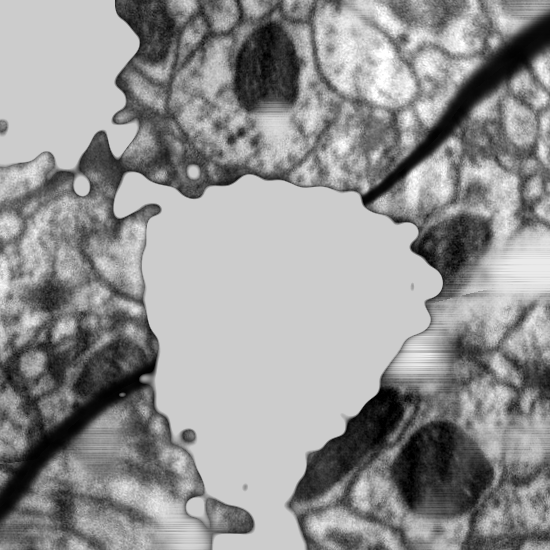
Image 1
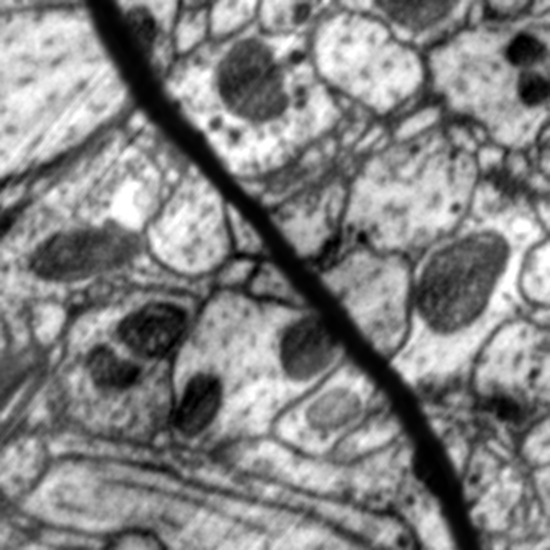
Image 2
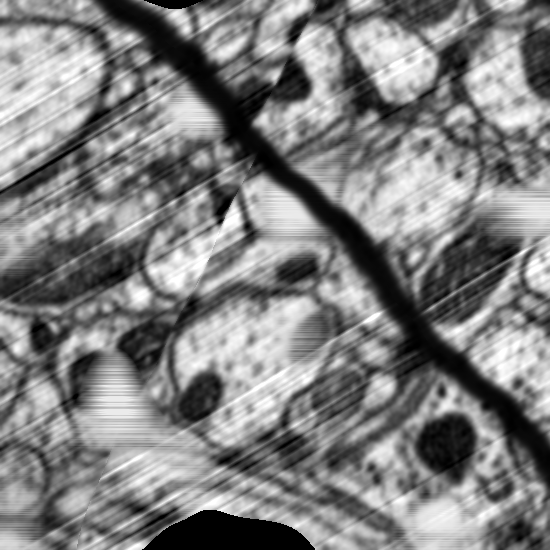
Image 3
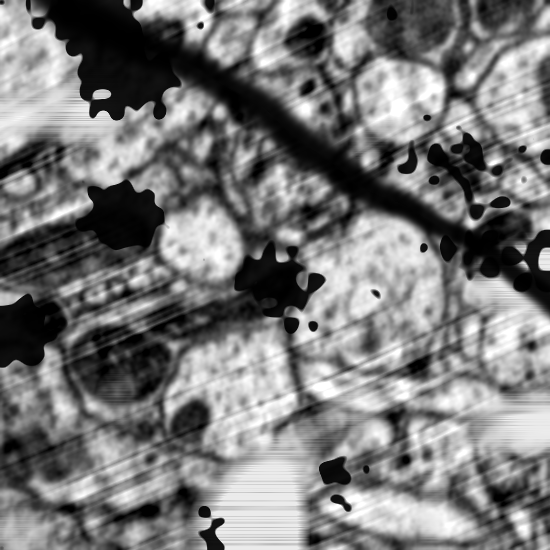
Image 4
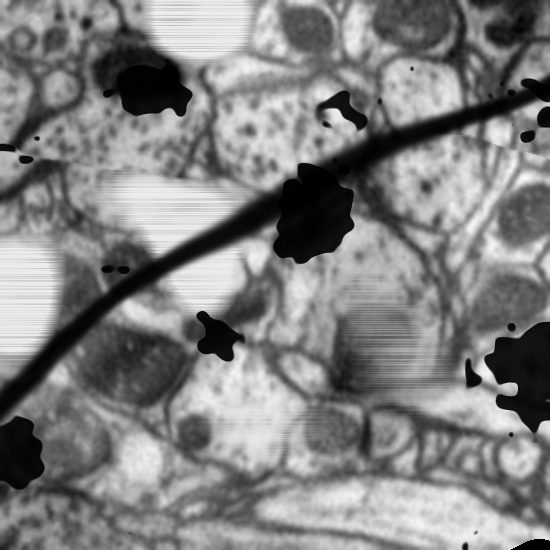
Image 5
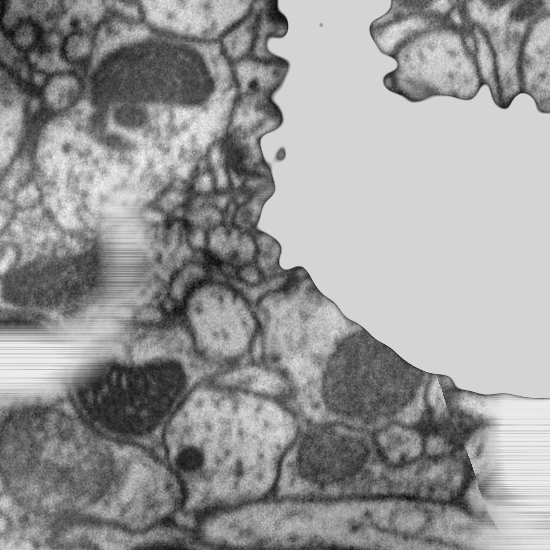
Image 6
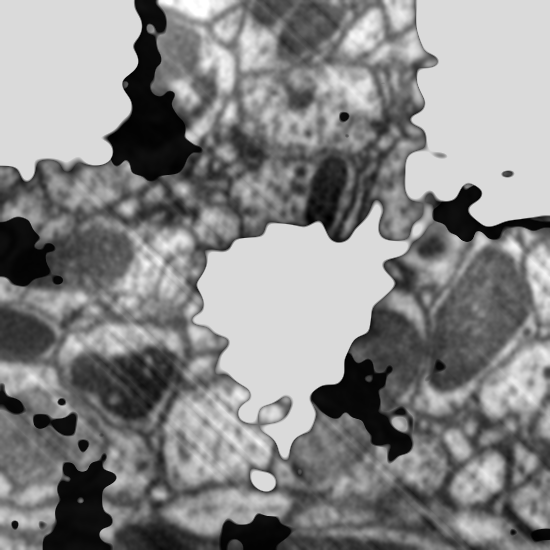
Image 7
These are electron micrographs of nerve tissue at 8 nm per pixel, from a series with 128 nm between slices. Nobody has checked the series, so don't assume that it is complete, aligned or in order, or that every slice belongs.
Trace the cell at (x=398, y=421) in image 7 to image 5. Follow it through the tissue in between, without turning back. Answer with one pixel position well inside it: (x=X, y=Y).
(x=391, y=431)

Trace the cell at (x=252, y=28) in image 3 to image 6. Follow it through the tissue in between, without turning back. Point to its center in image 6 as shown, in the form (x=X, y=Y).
(x=240, y=41)

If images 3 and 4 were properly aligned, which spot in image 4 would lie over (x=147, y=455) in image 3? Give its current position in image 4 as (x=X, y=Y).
(x=137, y=471)

